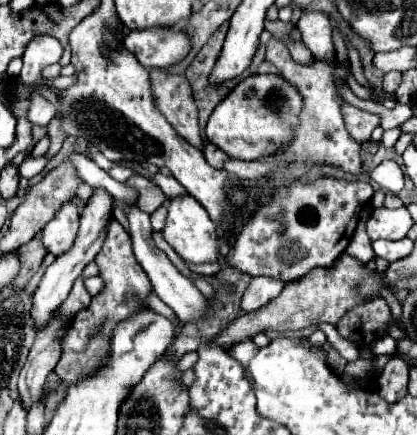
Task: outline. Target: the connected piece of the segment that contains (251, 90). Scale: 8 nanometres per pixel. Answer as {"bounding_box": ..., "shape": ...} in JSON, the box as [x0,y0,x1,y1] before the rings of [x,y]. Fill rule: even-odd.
{"bounding_box":[206,74,302,160],"shape":[[[254,74],[236,84],[236,88],[214,108],[206,124],[206,138],[238,160],[268,158],[288,142],[292,126],[298,126],[300,122],[300,110],[302,96],[292,84],[284,82],[278,74]]]}

